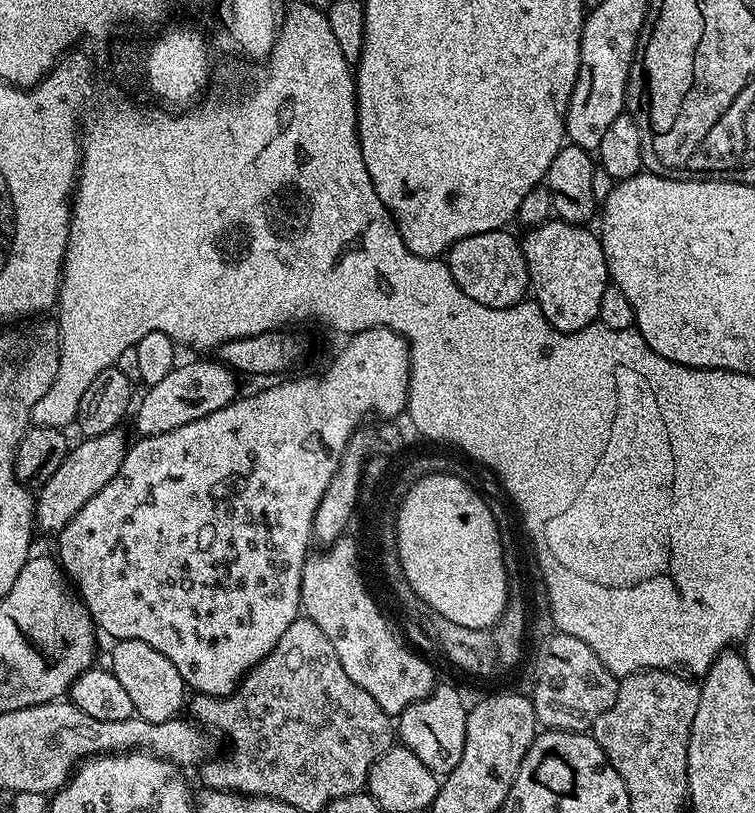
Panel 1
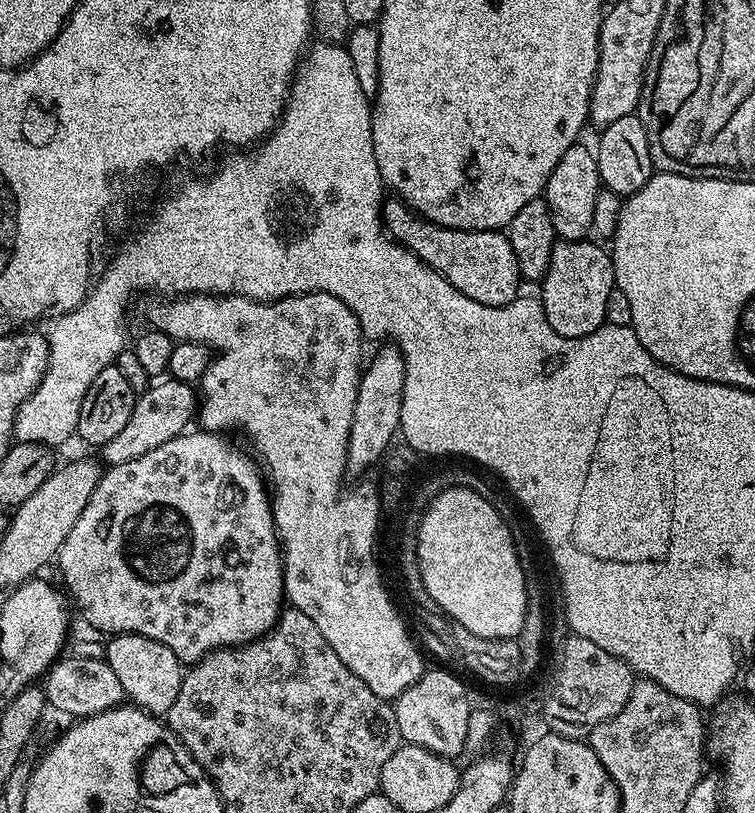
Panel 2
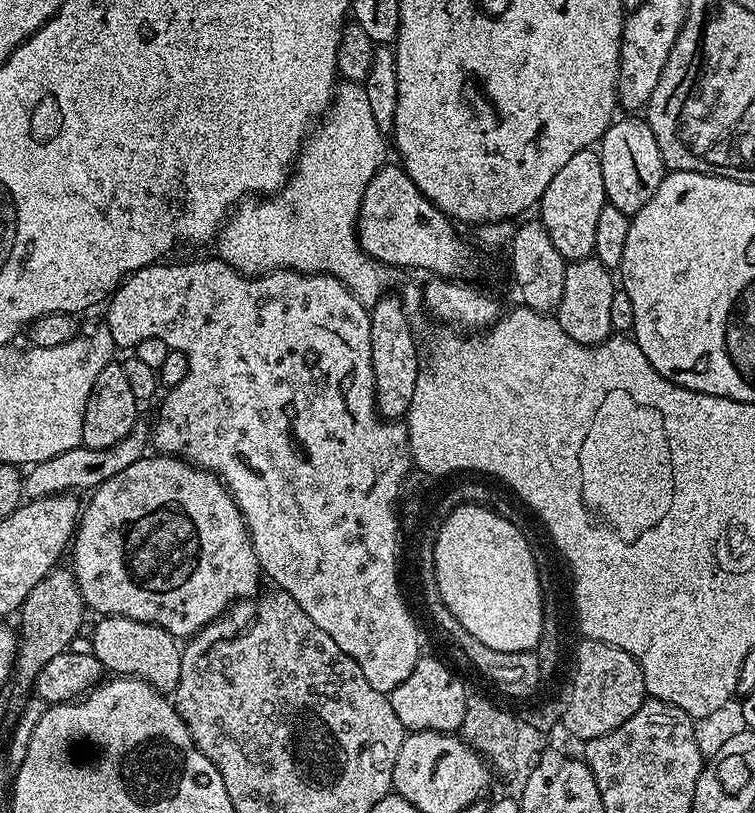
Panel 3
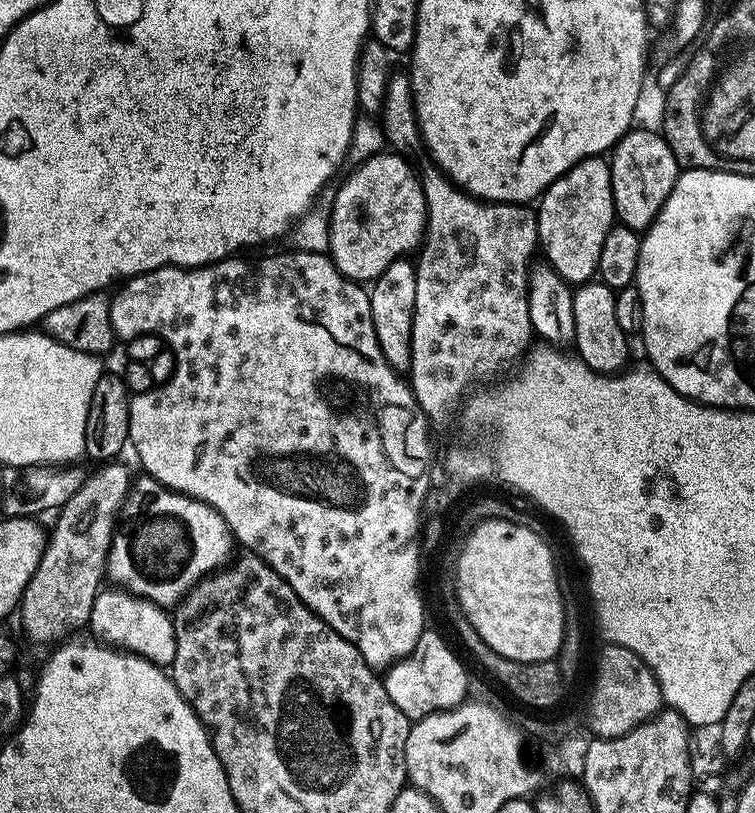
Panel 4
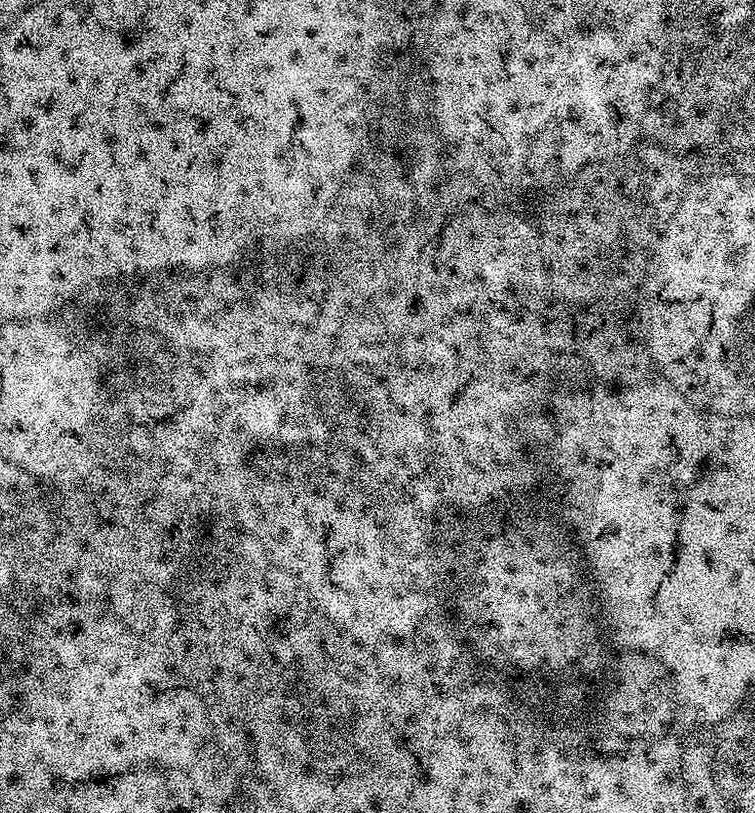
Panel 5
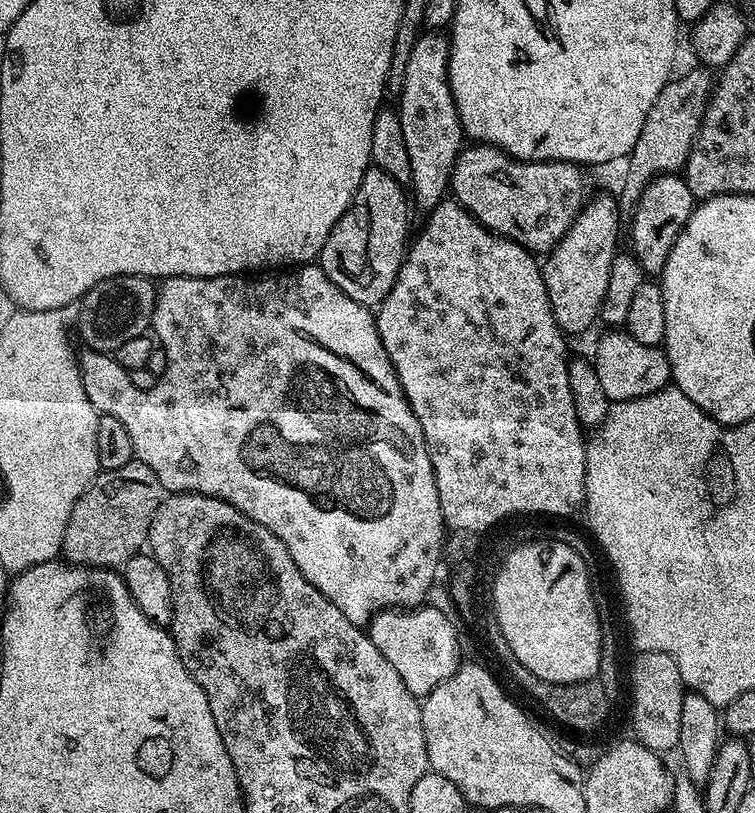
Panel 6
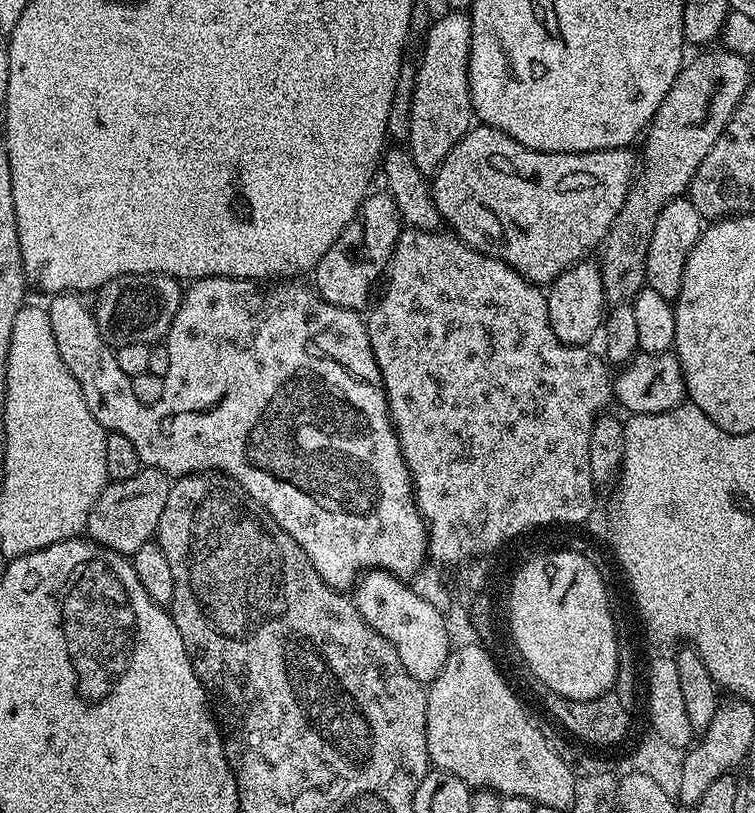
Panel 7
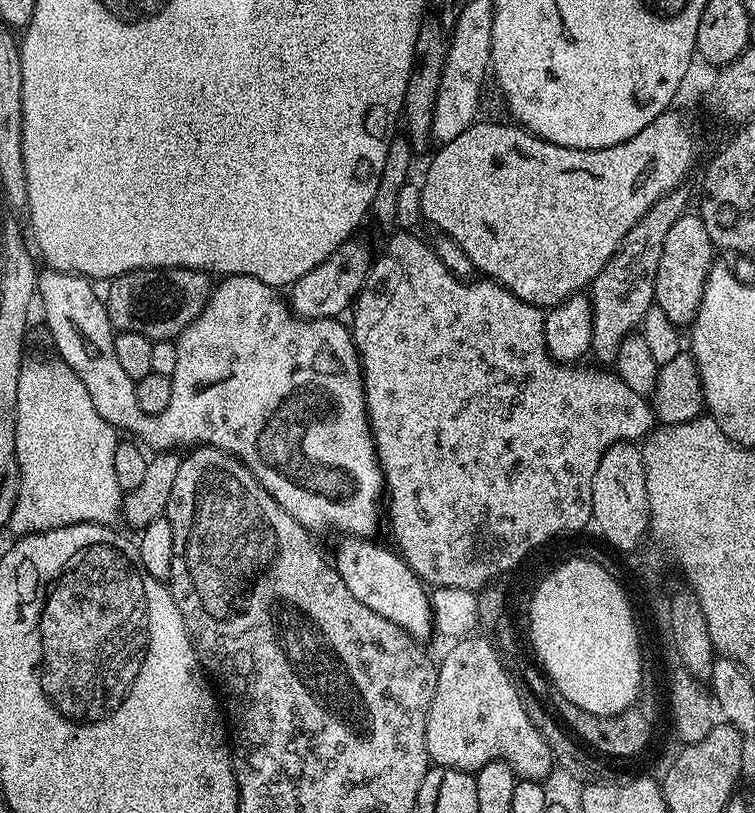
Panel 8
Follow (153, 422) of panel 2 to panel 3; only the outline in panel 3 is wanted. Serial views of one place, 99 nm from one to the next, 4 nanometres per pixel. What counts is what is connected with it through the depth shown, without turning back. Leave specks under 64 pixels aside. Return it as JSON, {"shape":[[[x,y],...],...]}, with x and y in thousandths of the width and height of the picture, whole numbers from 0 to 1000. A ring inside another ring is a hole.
{"shape":[[[181,524],[175,528],[172,534],[167,534],[167,539],[162,539],[162,544],[151,544],[151,549],[144,551],[125,554],[107,549],[98,554],[87,554],[72,563],[41,572],[30,582],[30,609],[37,615],[49,615],[57,610],[70,610],[78,605],[99,606],[106,603],[101,600],[126,603],[135,593],[151,588],[151,583],[156,583],[156,578],[167,578],[167,573],[183,568],[187,561],[192,560],[197,546],[197,528]]]}

